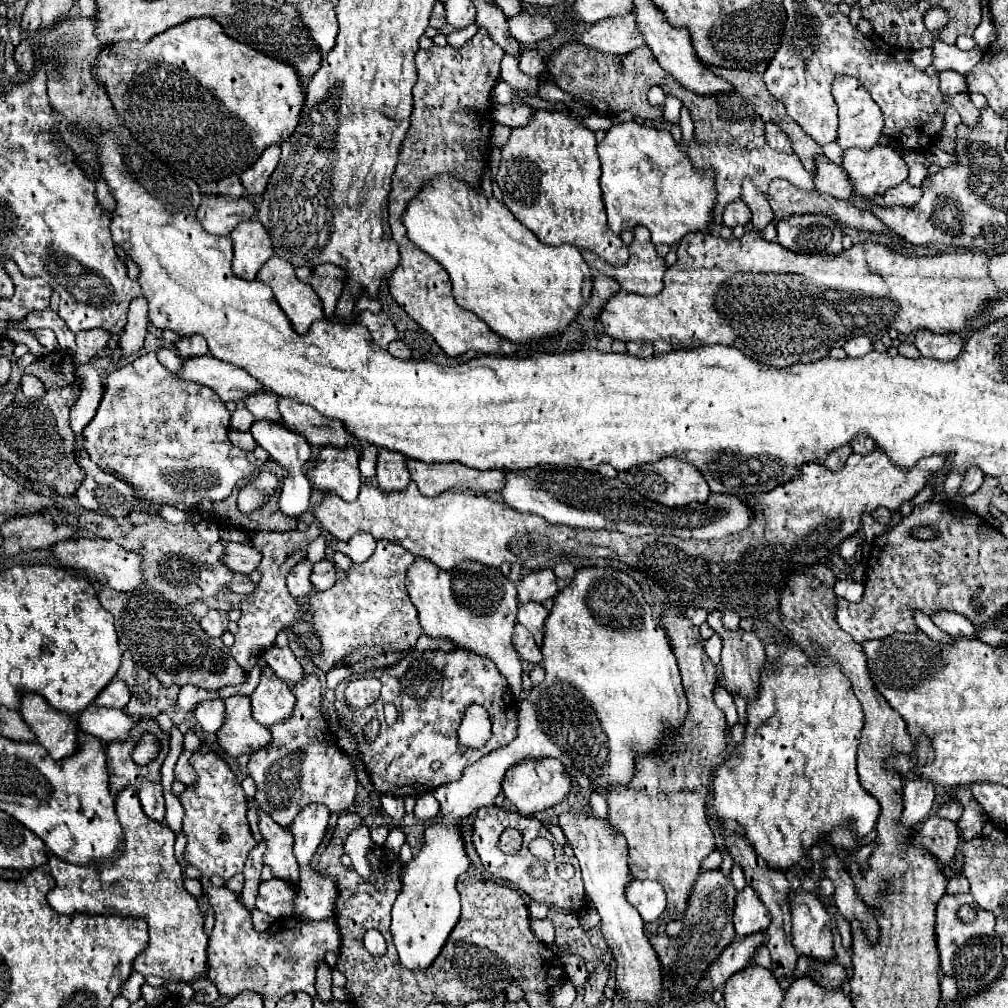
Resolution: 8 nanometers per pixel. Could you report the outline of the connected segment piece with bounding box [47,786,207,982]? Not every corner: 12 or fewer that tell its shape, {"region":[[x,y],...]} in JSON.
{"region":[[117,792],[121,856],[51,854],[59,914],[143,918],[137,972],[205,978],[207,934],[175,834]]}

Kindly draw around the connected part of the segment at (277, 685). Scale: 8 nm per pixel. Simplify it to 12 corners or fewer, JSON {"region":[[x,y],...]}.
{"region":[[265,666],[251,694],[253,716],[273,726],[291,716],[295,696]]}

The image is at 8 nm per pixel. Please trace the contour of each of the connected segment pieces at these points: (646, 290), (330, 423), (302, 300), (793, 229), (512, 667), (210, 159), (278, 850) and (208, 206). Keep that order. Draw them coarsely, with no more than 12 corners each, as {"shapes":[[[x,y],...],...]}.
{"shapes":[[[645,226],[633,228],[629,260],[607,268],[621,288],[657,294],[665,260]],[[277,398],[283,424],[313,446],[343,448],[359,440],[291,398]],[[273,256],[257,280],[273,290],[297,334],[325,318],[319,296]],[[825,214],[777,222],[777,242],[801,254],[843,250],[839,222]],[[415,558],[425,636],[491,658],[521,696],[519,600],[499,568]],[[193,18],[95,74],[167,166],[239,176],[299,124],[289,64]],[[265,812],[259,830],[263,862],[273,876],[299,888],[293,836]],[[209,196],[199,220],[209,234],[229,234],[255,214],[247,196]]]}

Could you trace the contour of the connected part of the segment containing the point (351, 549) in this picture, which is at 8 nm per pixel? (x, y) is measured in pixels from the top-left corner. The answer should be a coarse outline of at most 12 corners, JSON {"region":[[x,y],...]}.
{"region":[[359,532],[347,542],[333,540],[333,550],[355,564],[373,554],[375,538]]}

